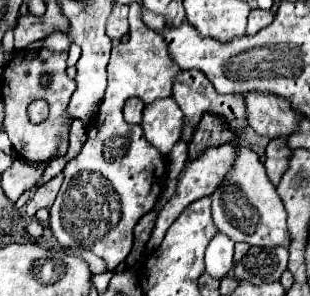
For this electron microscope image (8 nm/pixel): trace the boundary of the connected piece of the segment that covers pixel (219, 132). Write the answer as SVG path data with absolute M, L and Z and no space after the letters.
M205 114L203 120L199 122L193 140L189 142L189 158L187 162L193 162L201 156L201 152L205 152L207 148L213 146L221 146L225 142L231 142L235 138L235 132L231 132L221 118L213 116L213 114Z

